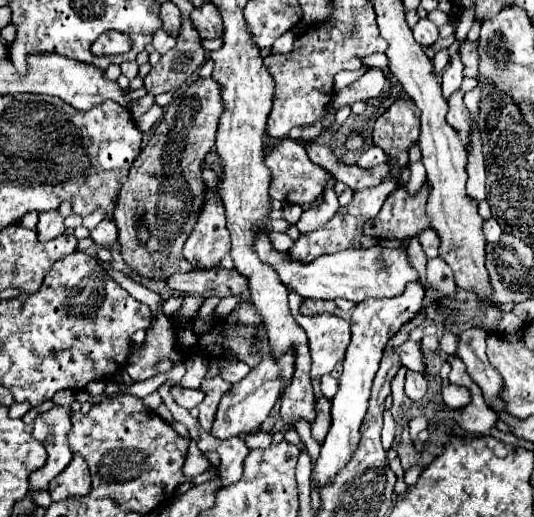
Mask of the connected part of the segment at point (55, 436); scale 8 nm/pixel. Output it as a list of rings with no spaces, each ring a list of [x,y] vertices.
[[[56,406],[44,414],[40,414],[34,420],[34,438],[40,440],[48,452],[46,464],[30,474],[30,496],[34,496],[38,490],[48,490],[48,484],[54,476],[58,476],[68,462],[74,458],[66,434],[70,432],[70,410]]]

